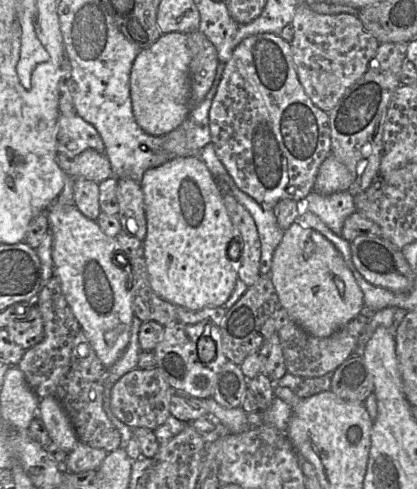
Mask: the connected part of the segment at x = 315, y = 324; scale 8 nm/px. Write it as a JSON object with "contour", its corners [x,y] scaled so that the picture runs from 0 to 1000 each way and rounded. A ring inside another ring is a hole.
{"contour":[[[705,454],[657,513],[647,571],[674,626],[727,675],[784,691],[873,632],[871,597],[806,505],[770,476]]]}

